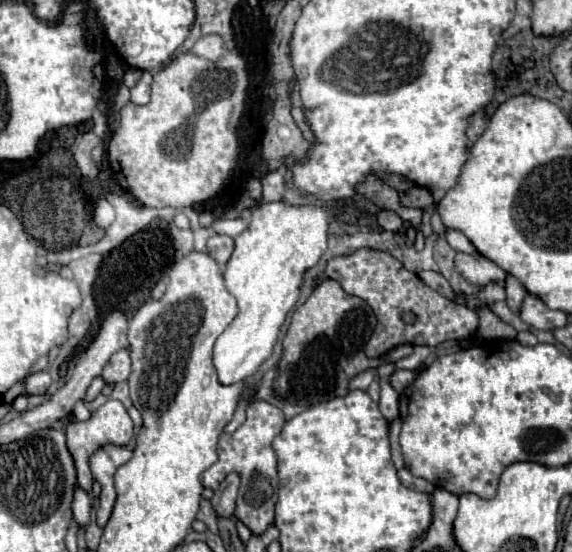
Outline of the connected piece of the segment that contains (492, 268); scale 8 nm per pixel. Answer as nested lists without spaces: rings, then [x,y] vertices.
[[[457,252],[455,256],[455,270],[471,284],[485,286],[489,282],[503,282],[507,278],[507,272],[499,268],[495,262],[491,262],[485,256],[469,256]]]

